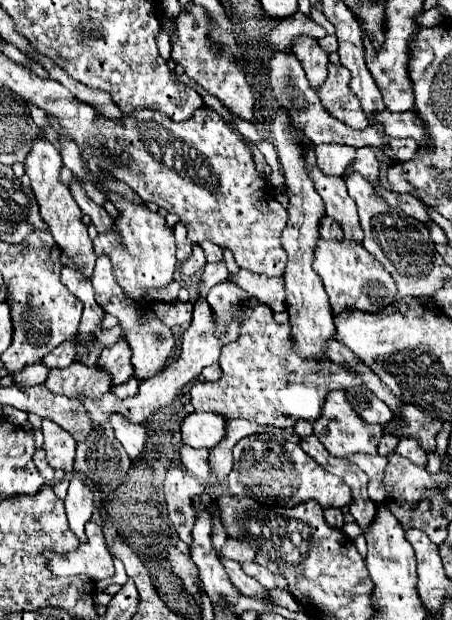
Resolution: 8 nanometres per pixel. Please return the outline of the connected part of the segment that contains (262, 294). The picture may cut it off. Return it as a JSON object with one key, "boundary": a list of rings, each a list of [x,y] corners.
{"boundary":[[[239,270],[229,280],[237,284],[241,290],[249,292],[249,296],[255,296],[259,302],[267,304],[273,312],[287,312],[287,296],[283,278],[267,278],[267,276],[253,274],[249,270]]]}

